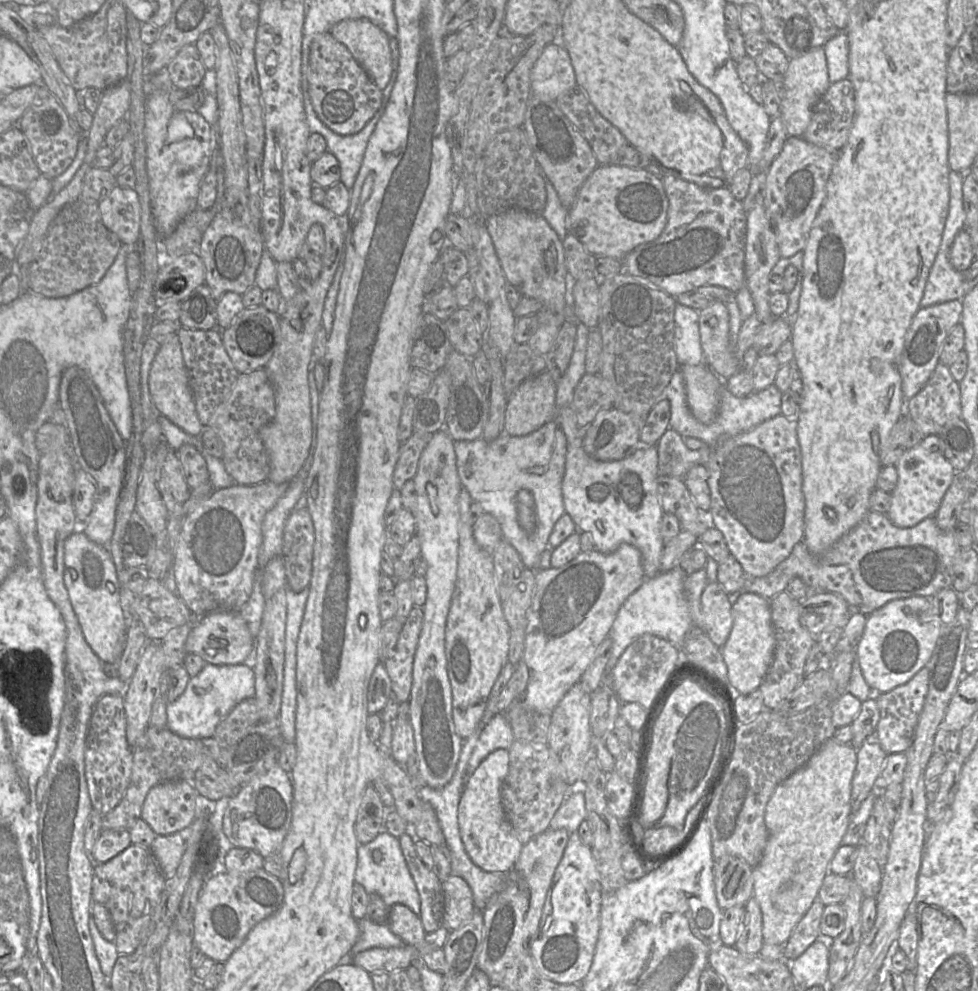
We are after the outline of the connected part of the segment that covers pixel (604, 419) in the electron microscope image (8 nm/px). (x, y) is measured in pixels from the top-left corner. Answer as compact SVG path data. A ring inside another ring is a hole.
M617 409L600 411L585 429L582 446L592 458L608 462L630 456L640 446L638 421Z

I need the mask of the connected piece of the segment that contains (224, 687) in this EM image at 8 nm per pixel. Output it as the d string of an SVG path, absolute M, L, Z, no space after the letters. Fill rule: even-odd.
M207 663L194 677L190 677L184 692L173 702L167 703L167 727L175 734L192 739L202 739L214 736L216 727L230 711L241 701L255 697L255 674L248 664L221 664ZM197 689L202 689L201 693Z

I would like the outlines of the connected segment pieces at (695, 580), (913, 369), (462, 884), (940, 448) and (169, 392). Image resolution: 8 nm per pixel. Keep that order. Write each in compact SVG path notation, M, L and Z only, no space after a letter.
M680 567L653 578L646 578L641 587L622 605L609 632L612 640L612 653L606 664L606 678L611 686L610 674L626 648L645 634L655 635L682 648L689 630L698 626L704 630L701 611L701 597L708 584L706 568L686 575Z
M961 299L920 308L916 312L906 332L904 347L898 362L901 390L905 400L915 396L929 380L939 363L942 344L950 330L960 323L961 313Z
M450 874L442 882L444 910L442 925L450 931L468 922L475 911L473 894L468 883L460 876Z
M936 434L925 436L917 445L906 451L894 464L898 474L897 485L891 492L891 503L886 512L889 520L899 528L917 525L934 516L951 485L955 470L944 455L945 443Z
M177 335L167 338L161 344L149 373L149 392L152 402L160 415L168 418L176 426L191 435L200 435L203 429L195 406L192 389L182 355L182 347Z

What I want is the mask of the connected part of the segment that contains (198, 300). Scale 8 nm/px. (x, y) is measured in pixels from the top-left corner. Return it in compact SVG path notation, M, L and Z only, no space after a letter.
M205 283L195 288L181 302L179 322L182 327L211 330L217 326L217 301Z

